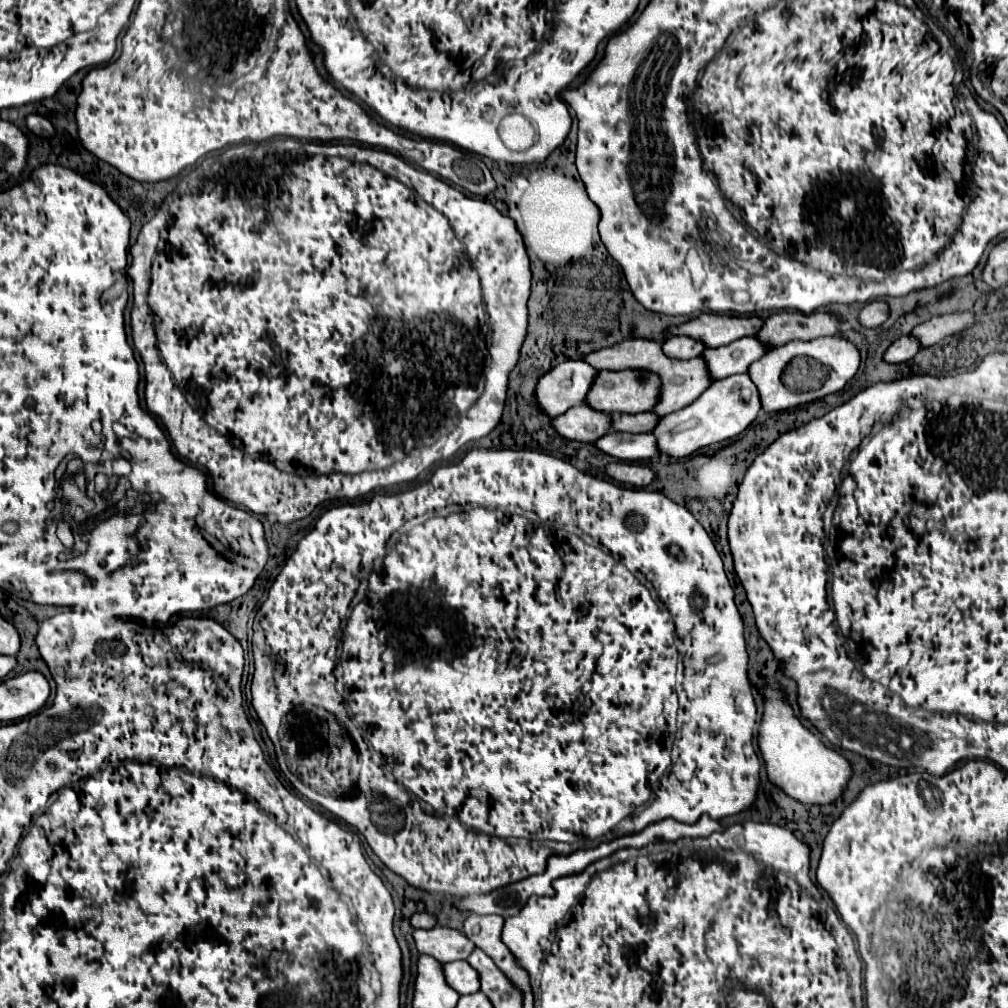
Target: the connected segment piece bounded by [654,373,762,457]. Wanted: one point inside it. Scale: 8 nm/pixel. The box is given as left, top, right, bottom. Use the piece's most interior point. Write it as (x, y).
(727, 407)

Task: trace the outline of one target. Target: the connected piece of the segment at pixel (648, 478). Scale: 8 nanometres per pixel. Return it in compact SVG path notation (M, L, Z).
M610 463L606 473L620 481L620 483L628 483L634 487L648 487L656 481L656 471L652 471L650 467L642 467L636 463Z

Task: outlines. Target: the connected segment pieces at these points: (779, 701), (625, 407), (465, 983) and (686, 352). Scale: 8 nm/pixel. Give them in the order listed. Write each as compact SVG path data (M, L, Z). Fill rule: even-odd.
M766 685L764 697L766 703L764 703L764 717L760 723L758 747L766 761L768 779L780 789L784 789L790 797L802 803L808 805L832 803L842 793L842 789L850 779L852 773L850 763L840 753L822 745L822 741L818 741L816 735L812 735L806 727L802 727L800 719L794 717L790 705L786 703L780 685Z
M620 369L620 371L600 371L586 403L604 413L642 413L652 411L660 401L660 377L648 373L646 369Z
M454 961L444 965L444 975L450 987L460 991L460 995L476 993L480 989L480 979L476 973L472 973L472 969L468 969L468 961Z
M676 335L676 337L668 337L664 341L664 353L668 353L668 357L676 357L676 359L692 359L696 355L700 355L706 347L702 341L696 341L694 337L684 337L684 335Z

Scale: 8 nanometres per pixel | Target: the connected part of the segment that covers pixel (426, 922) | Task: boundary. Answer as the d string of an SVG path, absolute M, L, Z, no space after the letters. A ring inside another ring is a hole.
M416 913L416 915L412 915L410 923L412 923L412 927L434 927L438 921L430 913Z

